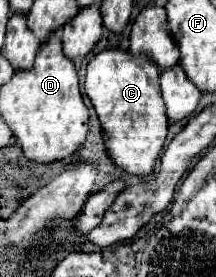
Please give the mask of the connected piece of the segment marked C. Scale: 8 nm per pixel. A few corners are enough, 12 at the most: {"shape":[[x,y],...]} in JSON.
{"shape":[[120,45],[84,91],[106,151],[150,175],[168,133],[156,65]]}

